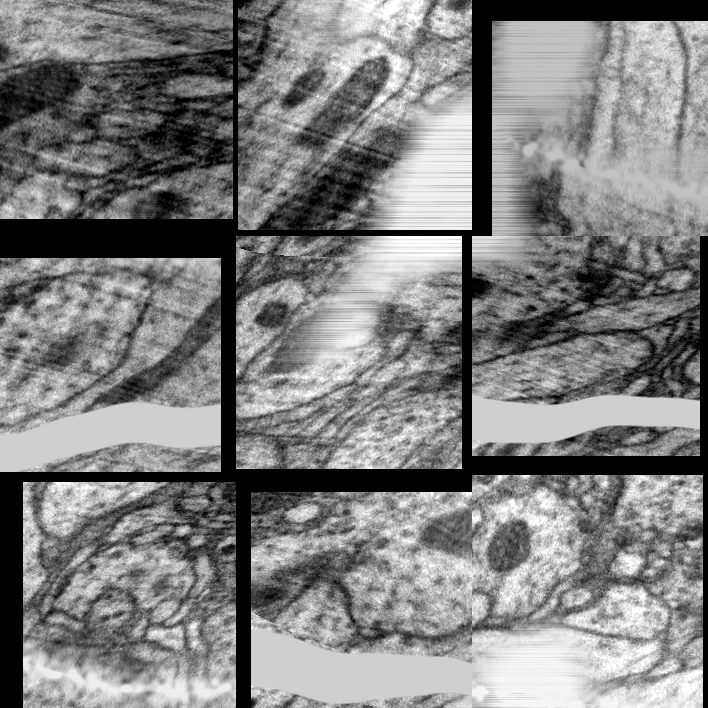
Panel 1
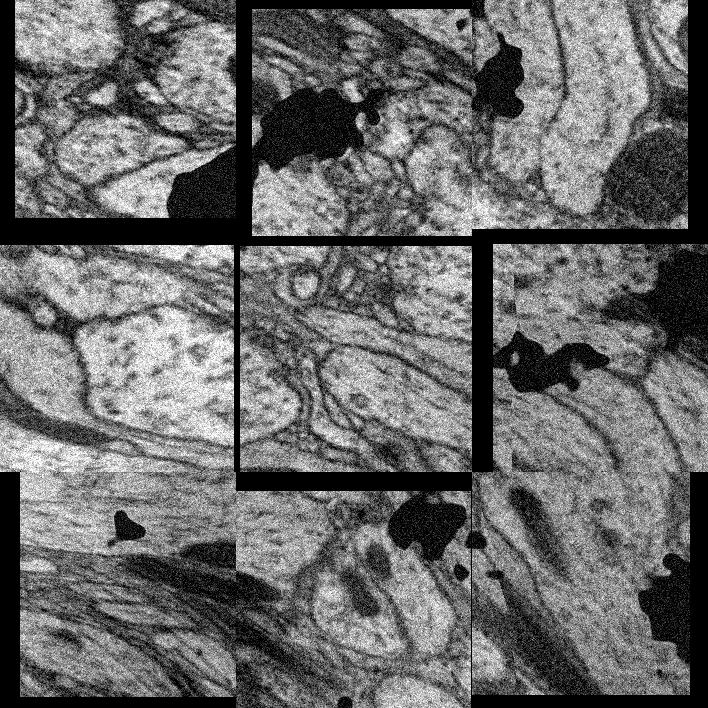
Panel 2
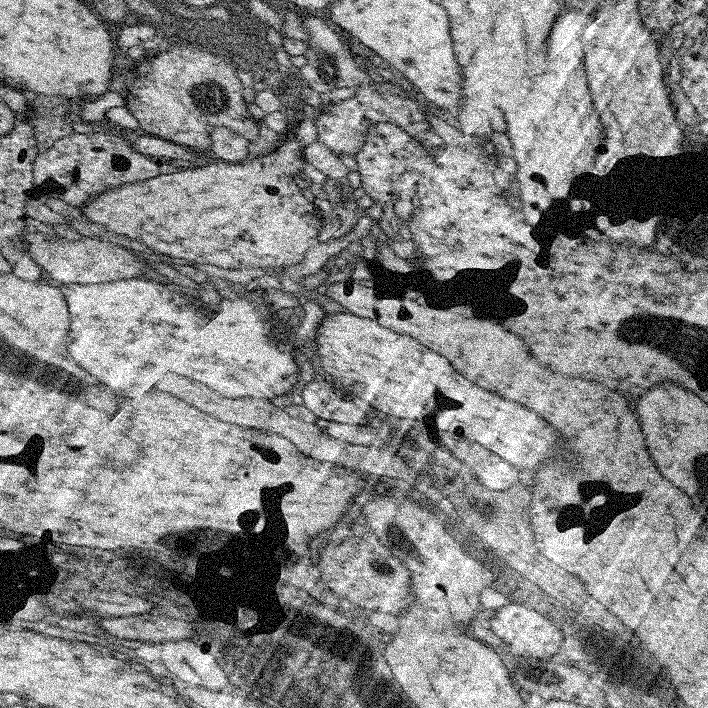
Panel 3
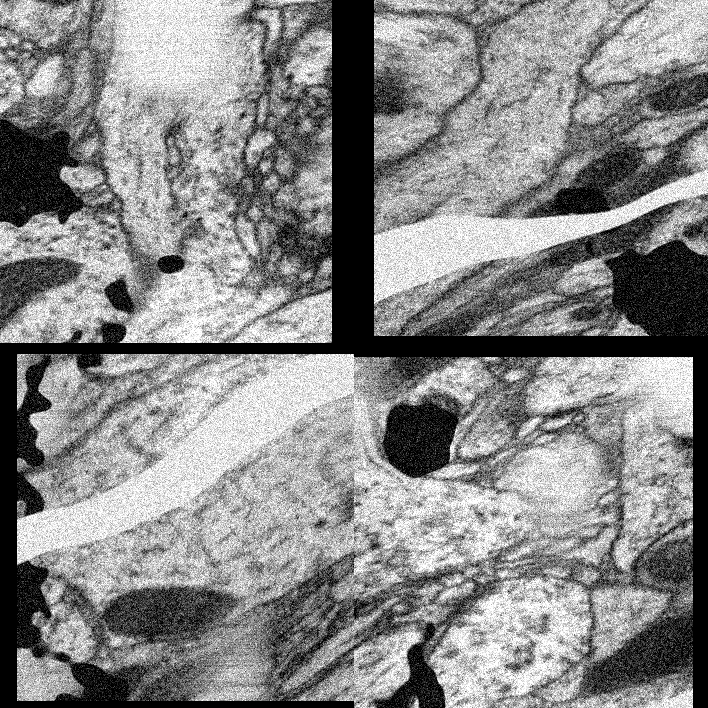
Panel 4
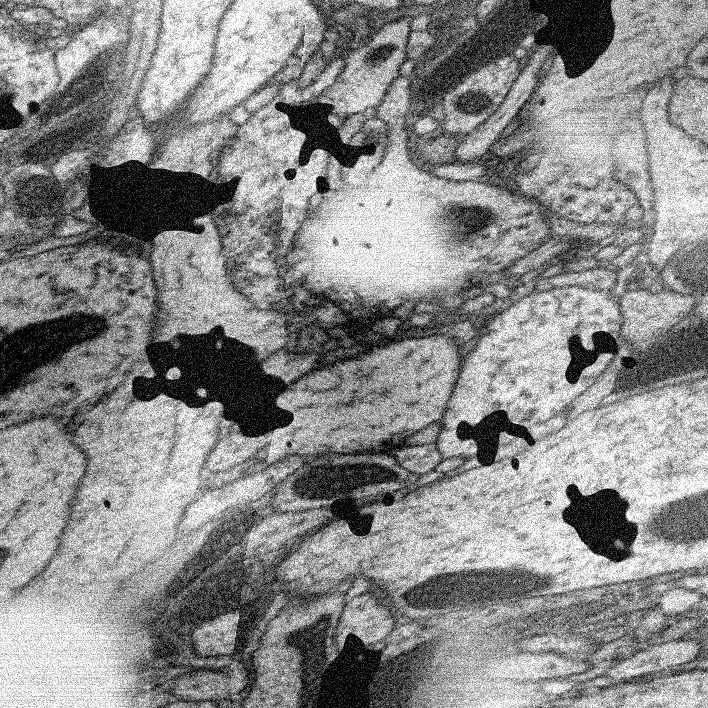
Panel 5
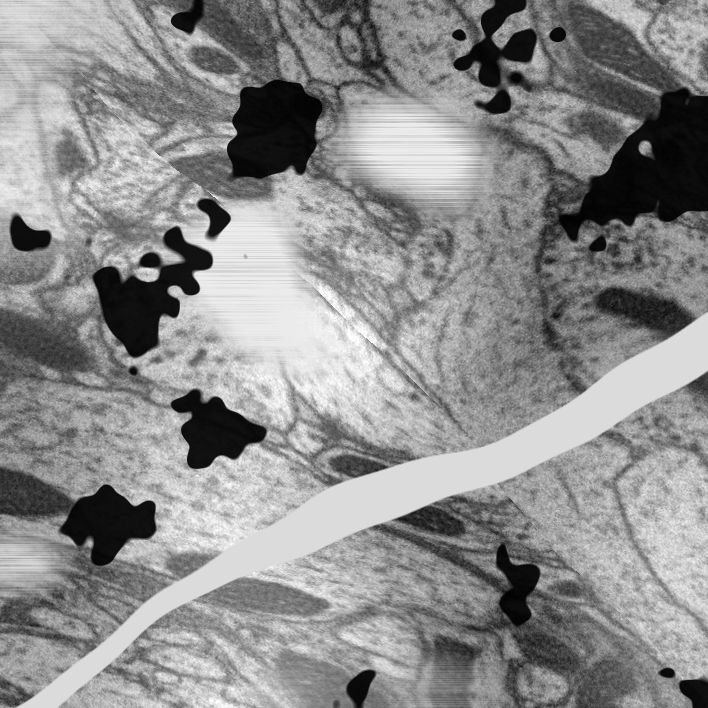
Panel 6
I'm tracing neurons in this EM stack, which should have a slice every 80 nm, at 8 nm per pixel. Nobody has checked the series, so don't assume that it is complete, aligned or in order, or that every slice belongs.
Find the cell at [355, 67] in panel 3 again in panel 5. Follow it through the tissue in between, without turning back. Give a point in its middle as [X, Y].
[366, 73]

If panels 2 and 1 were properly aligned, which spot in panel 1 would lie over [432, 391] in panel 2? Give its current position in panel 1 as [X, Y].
[530, 361]

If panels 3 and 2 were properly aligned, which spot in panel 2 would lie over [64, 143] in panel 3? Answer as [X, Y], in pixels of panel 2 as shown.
[80, 128]

